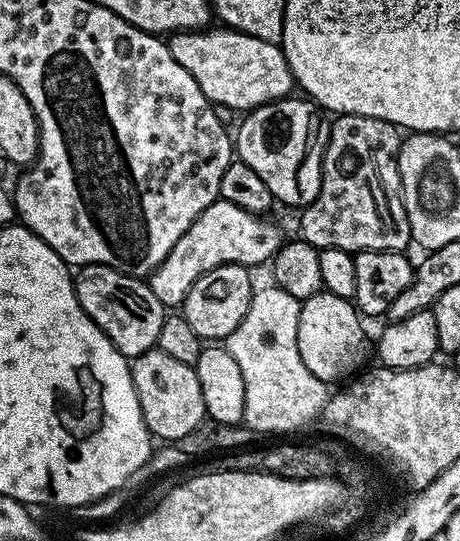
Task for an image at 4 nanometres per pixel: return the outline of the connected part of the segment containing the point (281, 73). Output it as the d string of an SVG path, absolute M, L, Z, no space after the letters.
M227 26L209 27L198 32L178 32L167 41L170 54L198 82L202 94L213 105L247 113L263 104L293 95L292 71L280 44L262 42L245 32Z

